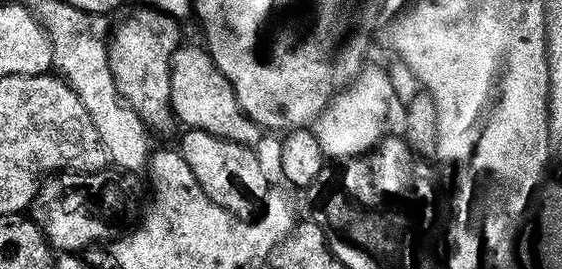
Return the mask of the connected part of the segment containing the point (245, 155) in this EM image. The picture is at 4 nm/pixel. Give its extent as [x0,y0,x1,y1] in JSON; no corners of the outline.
[180,129,268,217]

